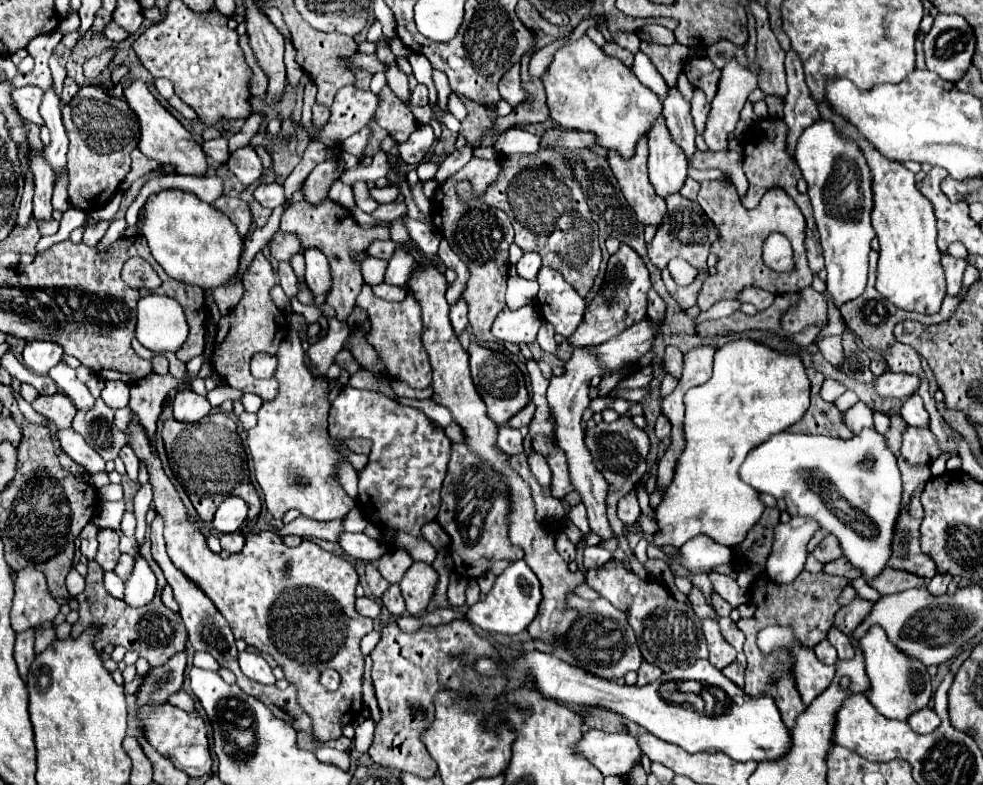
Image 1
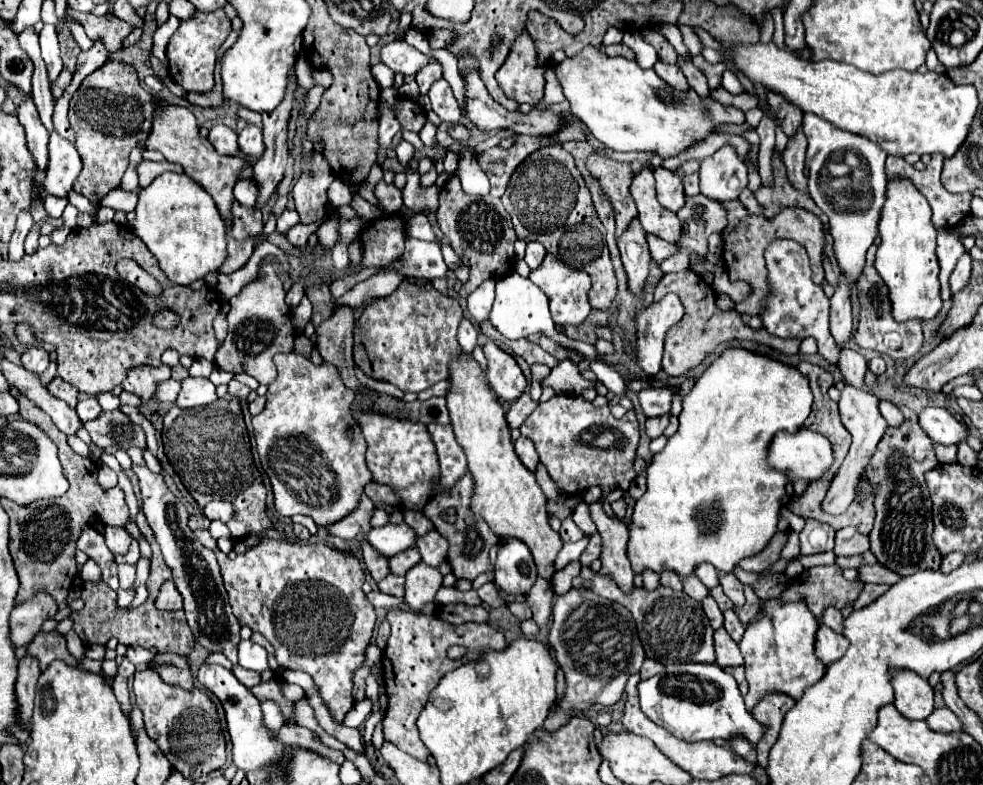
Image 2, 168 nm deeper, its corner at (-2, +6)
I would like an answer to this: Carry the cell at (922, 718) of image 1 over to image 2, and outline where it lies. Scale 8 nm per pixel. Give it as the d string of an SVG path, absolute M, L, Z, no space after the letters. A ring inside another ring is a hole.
M936 708L932 712L932 716L926 718L926 724L932 730L936 730L936 732L956 732L956 730L962 730L960 720L948 708Z

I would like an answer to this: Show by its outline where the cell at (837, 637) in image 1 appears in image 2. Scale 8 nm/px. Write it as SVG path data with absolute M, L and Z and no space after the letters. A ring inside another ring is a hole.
M826 608L824 614L822 614L822 622L824 622L828 628L836 630L838 634L844 632L844 618L842 618L842 614L840 614L838 608Z

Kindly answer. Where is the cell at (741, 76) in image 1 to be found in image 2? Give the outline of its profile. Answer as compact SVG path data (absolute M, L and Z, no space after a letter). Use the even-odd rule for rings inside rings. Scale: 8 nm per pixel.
M724 144L700 164L700 192L712 200L734 200L746 184L746 164L738 158L732 144Z

